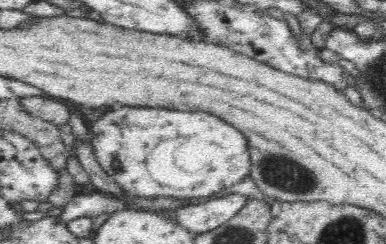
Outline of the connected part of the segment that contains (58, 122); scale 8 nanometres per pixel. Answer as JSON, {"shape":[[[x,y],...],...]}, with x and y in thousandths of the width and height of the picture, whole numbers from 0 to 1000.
{"shape":[[[114,389],[75,393],[49,406],[70,467],[111,496],[132,500],[148,520],[179,508],[184,467],[174,434]]]}

